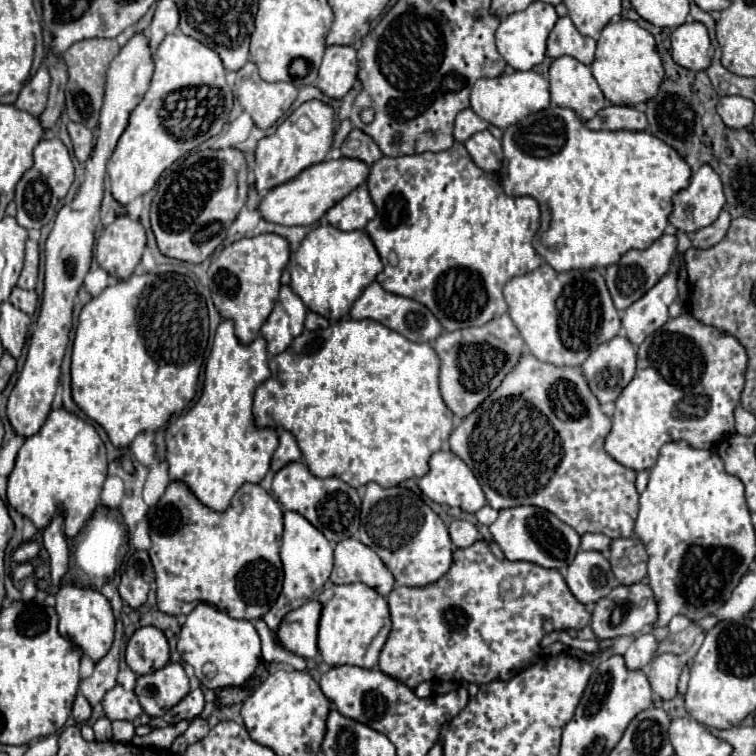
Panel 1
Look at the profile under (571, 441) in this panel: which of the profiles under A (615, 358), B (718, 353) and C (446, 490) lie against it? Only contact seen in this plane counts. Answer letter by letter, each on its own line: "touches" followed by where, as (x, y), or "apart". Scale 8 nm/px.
A: touches (589, 387)
B: touches (609, 453)
C: touches (471, 471)

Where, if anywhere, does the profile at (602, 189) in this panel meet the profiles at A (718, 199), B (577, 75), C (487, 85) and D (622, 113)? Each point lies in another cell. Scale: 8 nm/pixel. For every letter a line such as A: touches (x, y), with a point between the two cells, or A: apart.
A: touches (675, 194)
B: touches (570, 108)
C: touches (526, 117)
D: touches (612, 129)

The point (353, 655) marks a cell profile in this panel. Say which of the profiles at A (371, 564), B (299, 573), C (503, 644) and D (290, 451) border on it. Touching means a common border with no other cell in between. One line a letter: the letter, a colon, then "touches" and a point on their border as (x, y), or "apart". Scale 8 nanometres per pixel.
A: touches (361, 583)
B: touches (321, 590)
C: touches (389, 632)
D: apart

